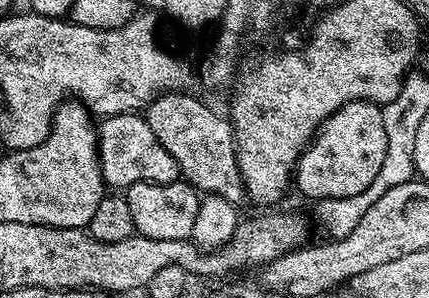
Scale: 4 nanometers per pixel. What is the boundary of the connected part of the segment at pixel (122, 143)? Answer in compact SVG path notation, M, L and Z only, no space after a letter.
M122 112L116 116L104 116L98 121L99 154L103 161L103 182L108 189L125 190L137 182L171 184L180 179L179 167L173 160L173 154L157 142L142 115Z

